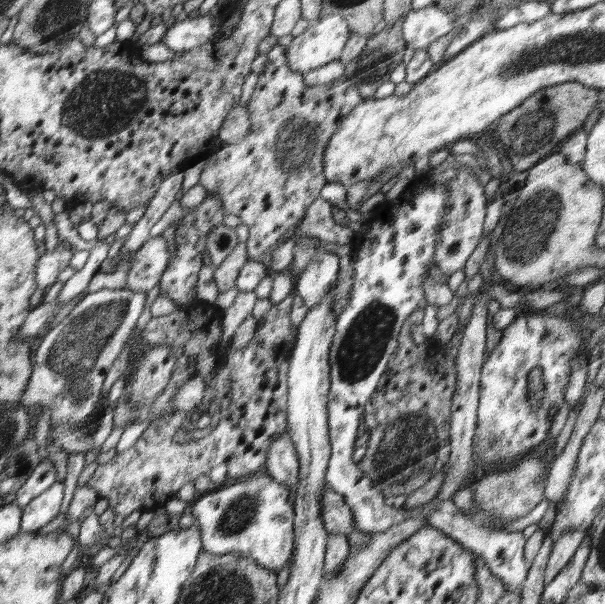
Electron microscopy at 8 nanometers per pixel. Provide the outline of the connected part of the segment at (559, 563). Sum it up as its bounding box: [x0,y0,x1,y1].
[543,529,587,585]

